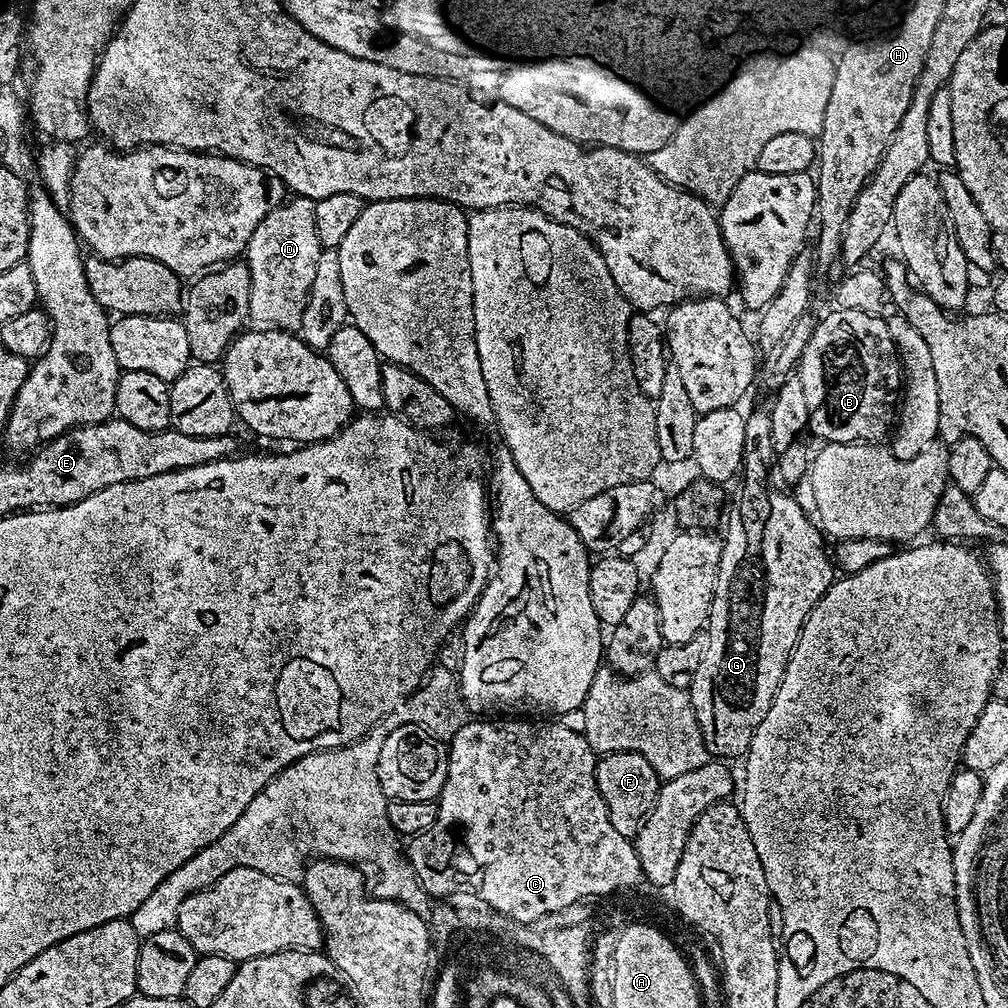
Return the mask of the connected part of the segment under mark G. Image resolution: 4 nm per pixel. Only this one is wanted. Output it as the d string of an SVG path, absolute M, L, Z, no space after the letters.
M767 439L747 445L742 465L744 489L728 520L728 533L722 536L716 597L706 625L706 654L698 670L692 673L686 688L704 735L705 746L716 758L747 757L750 742L778 694L788 668L788 659L796 649L808 615L838 579L837 565L830 555L830 548L824 545L826 536L817 521L813 517L812 521L804 513L803 506L794 497L768 489L772 459L772 445Z

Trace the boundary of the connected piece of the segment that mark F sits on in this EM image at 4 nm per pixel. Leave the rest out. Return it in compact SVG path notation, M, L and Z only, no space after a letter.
M606 752L596 761L596 790L606 802L606 810L610 814L610 823L614 830L618 830L618 834L623 836L636 837L642 822L656 805L661 783L654 766L640 753Z

